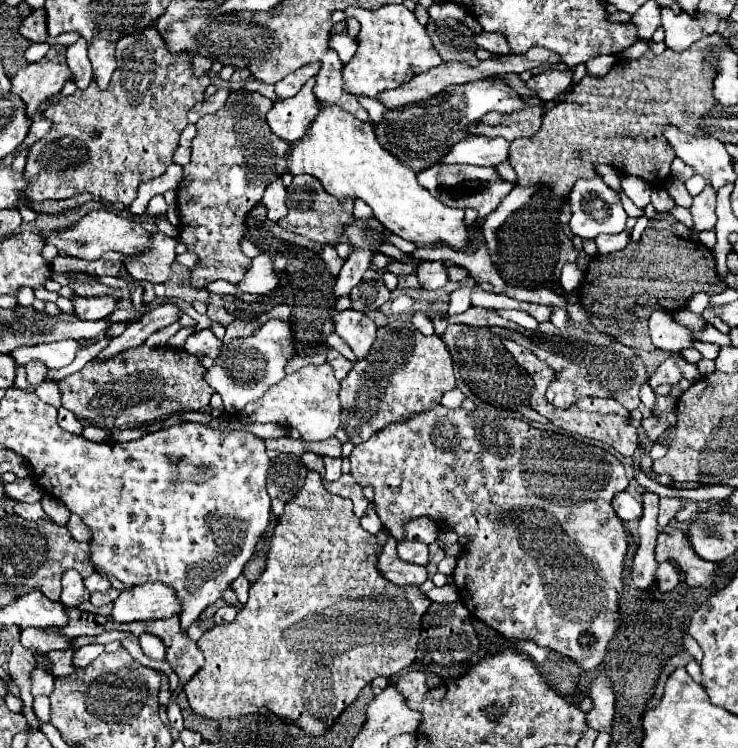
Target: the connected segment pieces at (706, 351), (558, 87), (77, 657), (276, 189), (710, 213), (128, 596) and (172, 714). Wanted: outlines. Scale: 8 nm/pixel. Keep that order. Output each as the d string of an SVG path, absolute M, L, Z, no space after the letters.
M698 342L698 344L694 344L694 348L700 350L702 356L708 358L708 360L716 360L716 356L718 356L718 352L720 352L720 346L716 346L716 344L706 344L706 342Z
M550 68L548 72L542 72L540 76L532 76L528 80L528 88L542 100L550 102L554 100L560 92L564 92L572 84L572 70L560 72L556 68Z
M90 644L90 646L82 646L74 652L72 656L72 664L76 670L80 668L86 668L94 658L98 658L98 654L104 652L104 646L102 644Z
M280 178L266 188L262 204L266 206L266 218L272 220L272 222L278 222L280 218L284 218L288 214L288 208L286 208L286 188L282 186Z
M706 186L706 188L694 198L692 208L690 208L692 220L694 220L692 230L702 232L702 230L714 228L714 224L716 224L716 212L714 212L714 208L716 208L716 192L712 192L712 188Z
M146 582L124 590L114 602L112 618L116 622L160 620L182 614L182 602L164 582Z
M169 700L167 704L167 716L168 716L170 725L176 730L182 731L184 729L183 717L178 704L173 702L174 701Z

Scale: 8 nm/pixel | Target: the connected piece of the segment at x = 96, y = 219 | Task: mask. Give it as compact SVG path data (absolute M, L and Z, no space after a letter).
M94 210L88 216L84 216L80 222L76 222L74 226L60 230L60 234L56 236L50 236L46 242L54 244L62 254L84 258L84 260L98 260L102 258L104 252L110 252L110 250L122 252L122 254L144 254L152 250L150 238L152 234L148 230L144 230L140 224L128 218L122 218L108 210Z

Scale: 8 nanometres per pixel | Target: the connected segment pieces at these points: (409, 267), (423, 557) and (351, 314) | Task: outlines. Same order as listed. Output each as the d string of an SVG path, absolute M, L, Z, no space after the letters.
M396 261L392 264L389 264L386 269L393 272L397 276L406 276L415 272L416 266L414 264L404 264Z
M414 540L414 542L400 542L398 544L398 558L404 560L404 562L426 566L426 562L428 562L428 546L420 544L418 540Z
M344 310L336 316L336 334L350 346L356 360L364 360L376 338L376 324L362 312Z

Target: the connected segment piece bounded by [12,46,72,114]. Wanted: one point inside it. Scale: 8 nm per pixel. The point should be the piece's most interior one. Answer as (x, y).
(38, 81)

